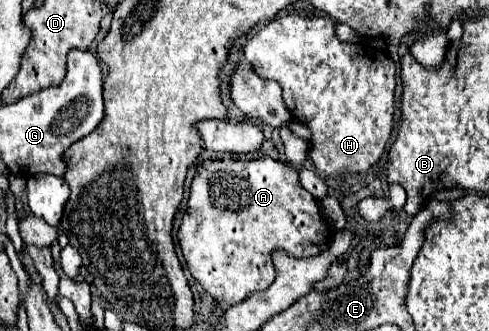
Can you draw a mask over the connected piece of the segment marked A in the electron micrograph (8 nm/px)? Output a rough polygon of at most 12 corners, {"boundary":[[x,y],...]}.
{"boundary":[[203,161],[179,245],[223,309],[333,227],[297,171]]}

